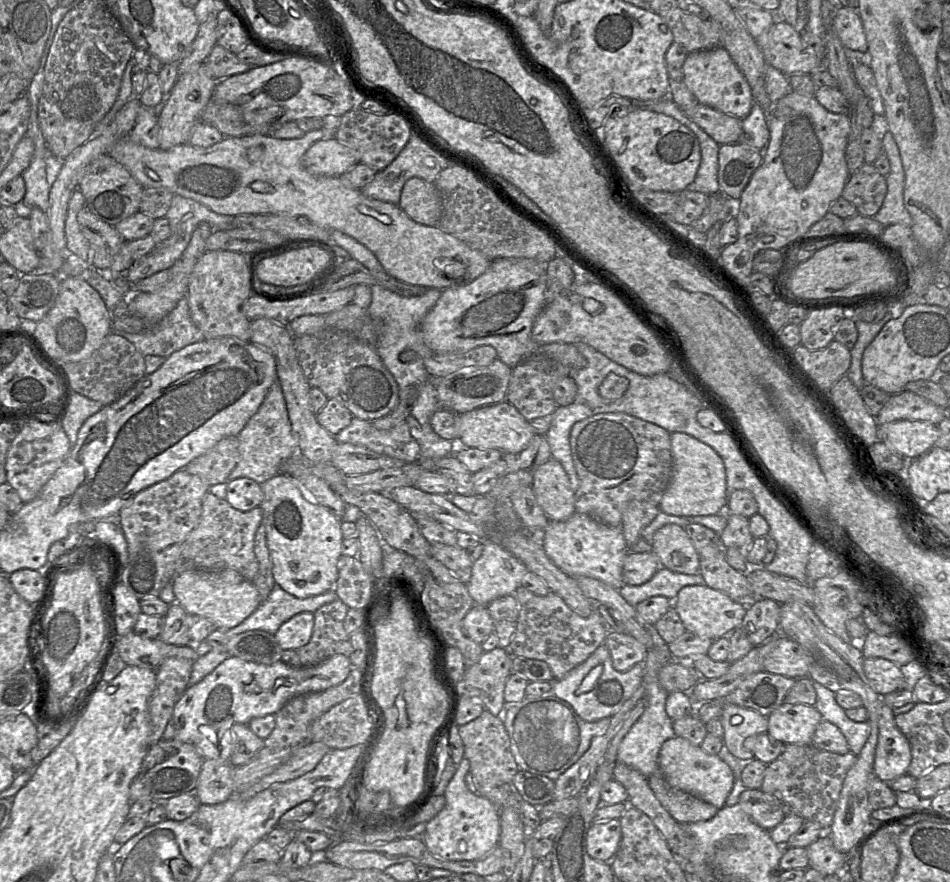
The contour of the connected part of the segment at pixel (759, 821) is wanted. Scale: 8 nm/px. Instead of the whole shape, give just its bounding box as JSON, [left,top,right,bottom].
[739,789,786,830]

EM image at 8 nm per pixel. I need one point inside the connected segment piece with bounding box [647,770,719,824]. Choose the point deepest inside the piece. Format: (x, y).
(685, 808)

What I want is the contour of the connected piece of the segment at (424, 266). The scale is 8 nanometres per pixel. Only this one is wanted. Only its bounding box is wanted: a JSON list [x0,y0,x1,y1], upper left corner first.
[109,127,492,290]

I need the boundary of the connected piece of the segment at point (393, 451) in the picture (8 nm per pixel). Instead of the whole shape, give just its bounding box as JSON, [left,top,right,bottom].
[334,417,421,463]

